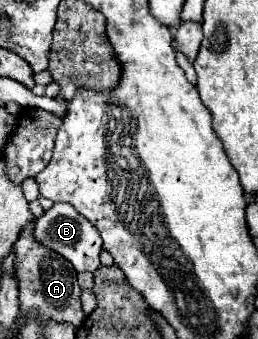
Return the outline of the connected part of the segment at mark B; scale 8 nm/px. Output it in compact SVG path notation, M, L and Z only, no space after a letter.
M53 204L41 218L35 220L35 238L53 248L63 258L67 258L77 272L95 272L99 268L99 252L101 252L101 236L95 226L85 220L71 204Z

